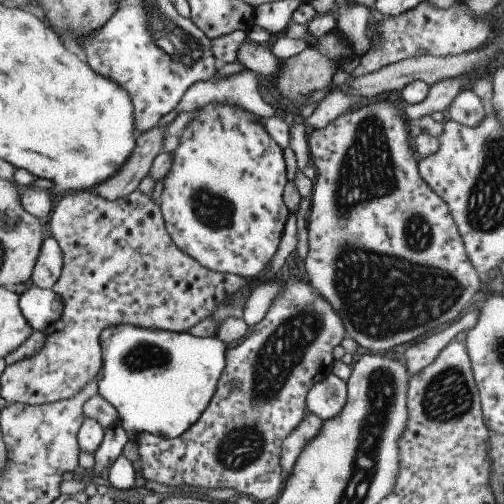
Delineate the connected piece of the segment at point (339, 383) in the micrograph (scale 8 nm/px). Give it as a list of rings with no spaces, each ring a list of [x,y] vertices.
[[[334,373],[318,379],[306,396],[309,412],[316,414],[323,422],[336,418],[347,402],[347,382]]]

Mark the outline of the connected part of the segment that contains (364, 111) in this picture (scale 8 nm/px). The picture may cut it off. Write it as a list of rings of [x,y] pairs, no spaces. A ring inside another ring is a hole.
[[[382,99],[375,100],[374,104],[355,106],[350,111],[338,116],[325,128],[314,129],[310,138],[306,140],[317,173],[313,181],[313,189],[310,194],[311,206],[306,220],[308,252],[303,260],[304,268],[314,290],[320,292],[320,296],[328,304],[331,304],[332,310],[340,316],[347,336],[353,338],[362,348],[367,348],[370,352],[375,353],[388,354],[388,350],[398,344],[408,344],[408,342],[414,342],[416,338],[424,336],[425,332],[428,334],[428,332],[440,330],[441,324],[444,324],[445,327],[452,324],[456,321],[456,316],[460,316],[462,310],[472,302],[472,298],[479,292],[486,280],[472,266],[472,262],[464,250],[464,242],[458,234],[458,229],[448,212],[448,206],[446,206],[444,199],[440,198],[438,194],[434,194],[428,183],[422,180],[422,176],[418,172],[419,161],[416,160],[416,151],[408,128],[409,122],[404,118],[404,115],[400,114],[392,104],[388,104],[386,100]]]

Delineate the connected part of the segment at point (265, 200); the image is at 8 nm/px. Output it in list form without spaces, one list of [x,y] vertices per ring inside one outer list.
[[[212,102],[212,104],[202,106],[198,109],[198,114],[192,116],[192,122],[188,124],[188,128],[182,132],[180,144],[178,144],[176,150],[172,151],[172,168],[168,170],[168,174],[163,178],[163,183],[159,207],[161,208],[166,230],[176,246],[180,247],[180,250],[183,250],[208,270],[236,274],[242,276],[242,278],[259,278],[260,274],[270,265],[270,260],[274,258],[274,254],[278,250],[278,244],[280,244],[280,238],[282,238],[284,225],[288,220],[290,211],[286,208],[283,197],[287,183],[283,149],[264,130],[264,126],[258,122],[258,116],[244,110],[244,108],[236,108],[232,104]]]

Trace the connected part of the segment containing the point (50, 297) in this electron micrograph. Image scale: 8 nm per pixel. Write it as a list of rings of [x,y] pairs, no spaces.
[[[33,285],[19,296],[19,307],[32,330],[44,332],[60,320],[64,300],[52,289]]]

